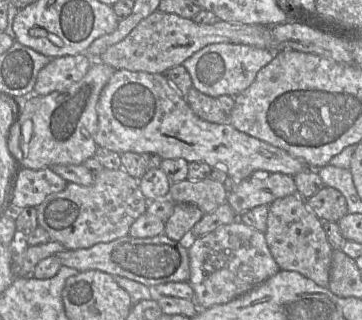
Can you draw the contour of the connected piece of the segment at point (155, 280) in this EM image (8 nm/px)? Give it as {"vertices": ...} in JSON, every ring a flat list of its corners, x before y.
{"vertices":[[164,233,147,238,135,238,128,234,111,242,98,243,89,248,65,249,56,256,62,265,75,268,79,272,99,270,112,276,125,277,148,287,168,282,188,282,190,278,188,241,174,241]]}

